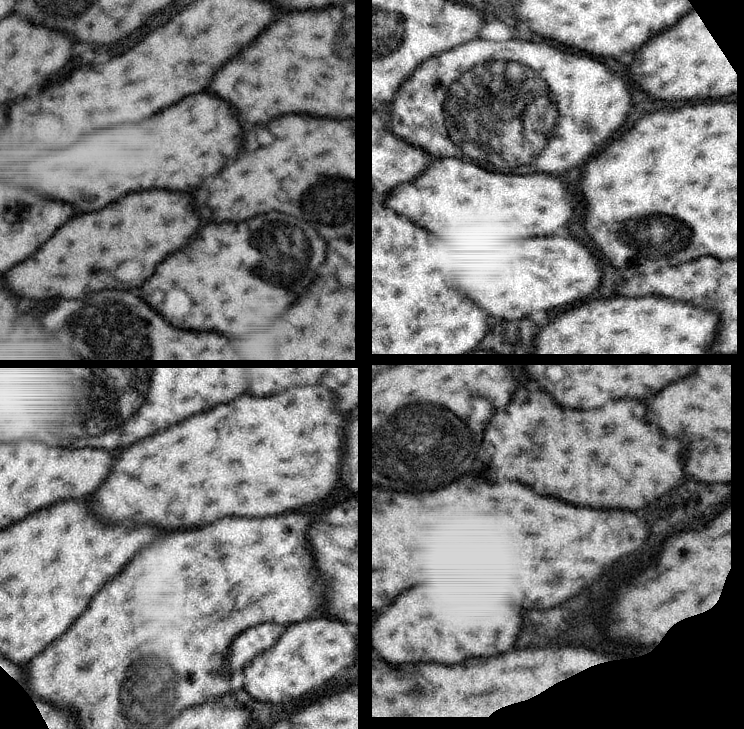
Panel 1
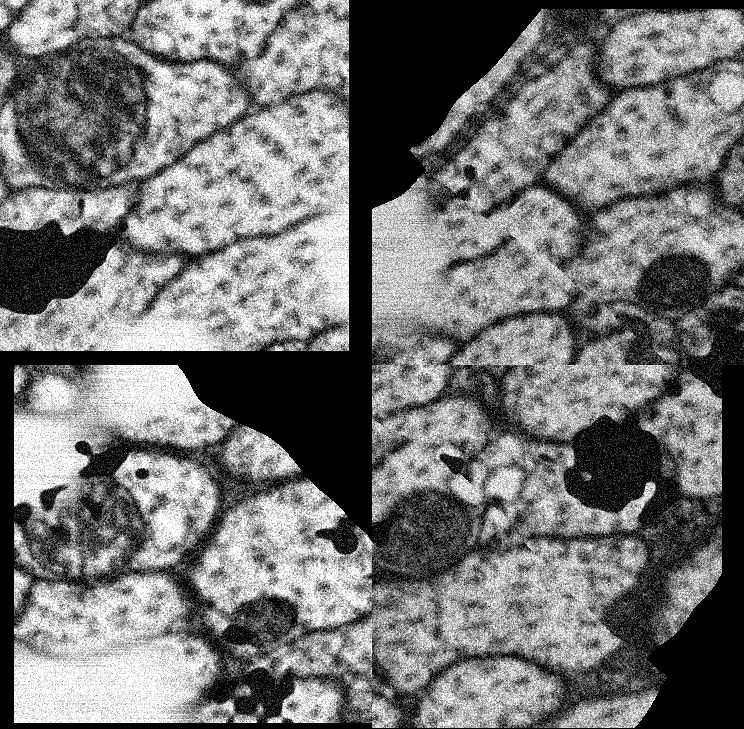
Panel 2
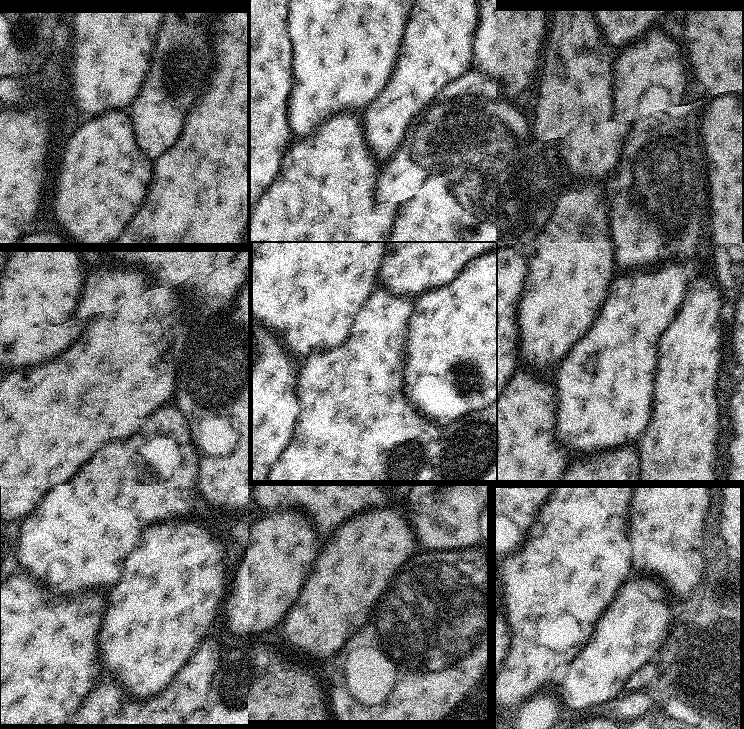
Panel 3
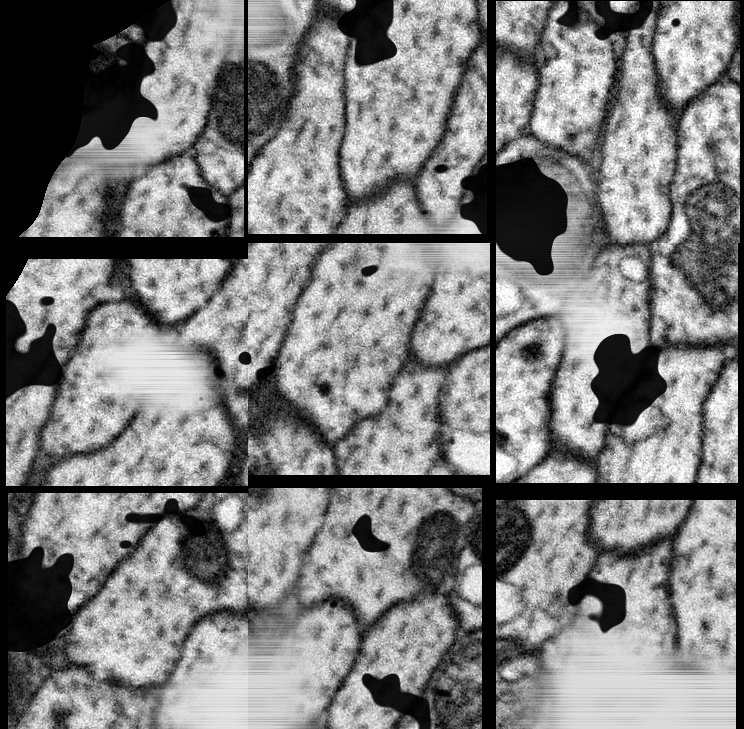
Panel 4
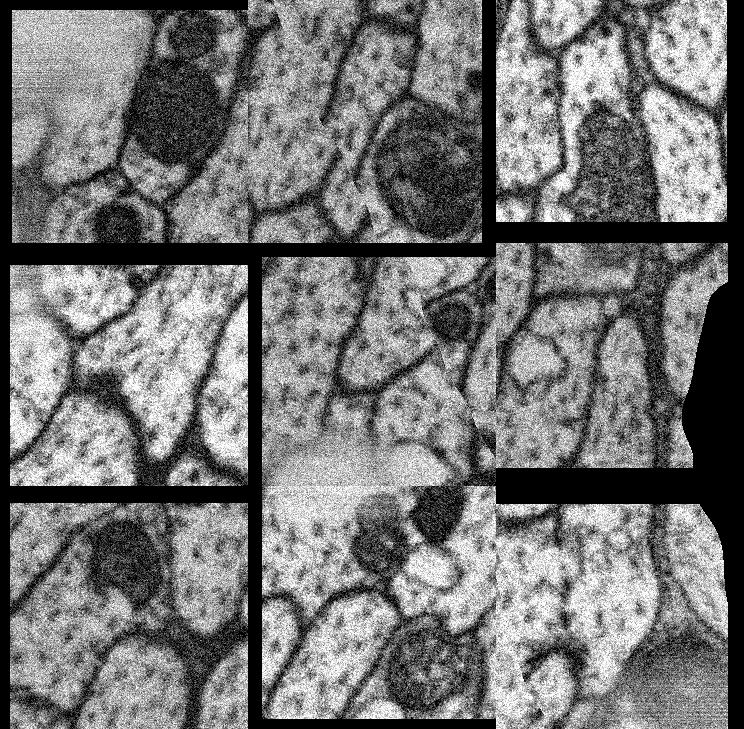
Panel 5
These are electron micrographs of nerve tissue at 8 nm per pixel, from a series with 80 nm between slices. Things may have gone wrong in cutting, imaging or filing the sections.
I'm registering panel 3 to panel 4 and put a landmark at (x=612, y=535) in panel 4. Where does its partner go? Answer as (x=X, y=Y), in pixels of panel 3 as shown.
(x=566, y=457)

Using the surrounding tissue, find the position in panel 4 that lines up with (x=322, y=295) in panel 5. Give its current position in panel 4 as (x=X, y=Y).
(x=386, y=280)

